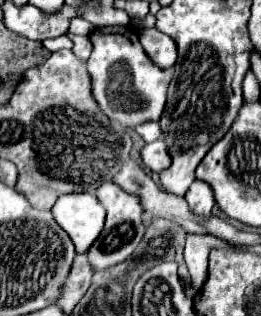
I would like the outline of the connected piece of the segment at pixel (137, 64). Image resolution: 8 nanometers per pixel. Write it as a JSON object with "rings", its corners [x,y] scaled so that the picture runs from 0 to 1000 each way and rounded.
{"rings":[[[402,82],[402,89],[372,89],[349,108],[349,133],[356,133],[356,165],[333,190],[333,222],[349,234],[356,253],[356,310],[372,316],[372,329],[395,342],[395,354],[425,373],[448,380],[471,405],[517,405],[548,386],[571,380],[609,380],[609,367],[625,361],[632,342],[632,316],[640,316],[640,278],[670,241],[663,215],[609,215],[602,203],[579,203],[579,184],[563,177],[563,165],[548,165],[548,146],[533,139],[533,108],[525,95],[510,95],[502,82]]]}

